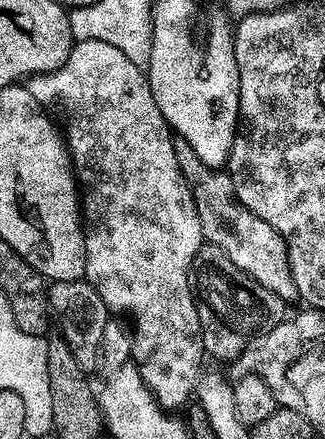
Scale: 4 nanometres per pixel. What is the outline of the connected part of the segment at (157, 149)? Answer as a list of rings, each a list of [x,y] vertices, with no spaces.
[[[80,39],[60,69],[31,78],[28,88],[39,105],[57,117],[64,128],[80,188],[86,233],[84,278],[100,293],[111,312],[127,311],[134,315],[137,327],[132,333],[132,359],[155,401],[163,409],[185,408],[195,394],[203,370],[204,348],[200,317],[194,304],[192,268],[204,240],[190,186],[180,173],[180,165],[176,165],[176,136],[160,113],[156,97],[152,97],[147,72],[132,65],[108,41]]]

